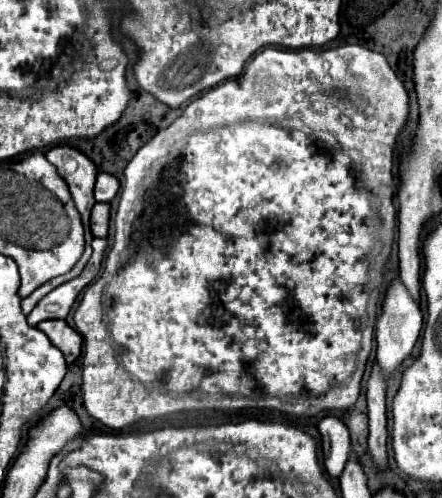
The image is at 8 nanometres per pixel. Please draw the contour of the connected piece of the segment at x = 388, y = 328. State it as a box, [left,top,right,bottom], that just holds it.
[375,278,423,378]

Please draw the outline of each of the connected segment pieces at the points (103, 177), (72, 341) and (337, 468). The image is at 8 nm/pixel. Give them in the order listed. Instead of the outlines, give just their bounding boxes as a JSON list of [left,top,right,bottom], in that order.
[[95,172,121,202],[37,320,83,364],[319,416,351,476]]

